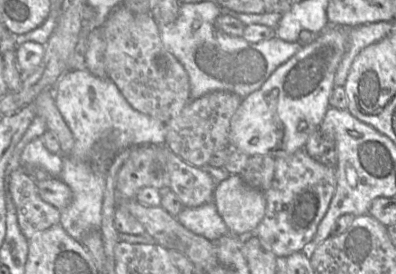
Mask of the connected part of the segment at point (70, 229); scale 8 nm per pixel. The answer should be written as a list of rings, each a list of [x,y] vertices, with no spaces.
[[[86,68],[66,71],[53,87],[53,97],[75,140],[70,154],[62,156],[59,178],[70,187],[72,201],[61,210],[60,223],[72,238],[81,242],[87,233],[101,230],[102,226],[105,171],[101,170],[106,167],[104,158],[99,158],[99,144],[113,136],[112,142],[106,143],[108,158],[111,149],[139,144],[164,145],[166,126],[162,121],[135,110],[110,78],[94,76]]]

